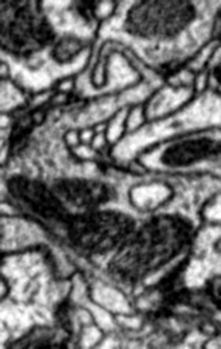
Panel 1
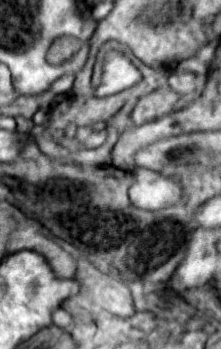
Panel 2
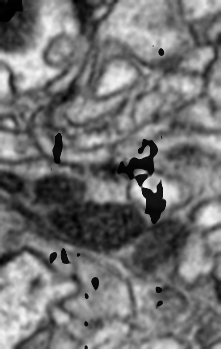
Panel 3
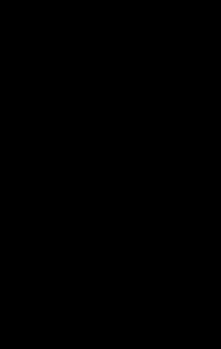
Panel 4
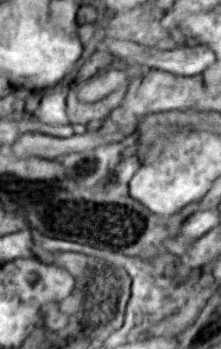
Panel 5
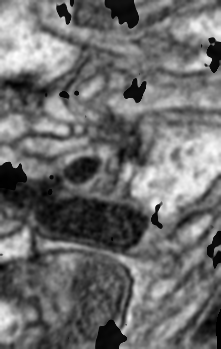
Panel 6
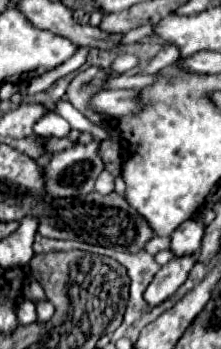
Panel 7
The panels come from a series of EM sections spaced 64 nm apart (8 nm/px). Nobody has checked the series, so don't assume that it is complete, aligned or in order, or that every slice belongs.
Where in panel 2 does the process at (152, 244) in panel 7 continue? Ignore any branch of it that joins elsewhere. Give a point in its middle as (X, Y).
(202, 263)

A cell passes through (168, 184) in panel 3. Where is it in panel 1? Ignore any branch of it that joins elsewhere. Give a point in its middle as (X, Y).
(148, 196)

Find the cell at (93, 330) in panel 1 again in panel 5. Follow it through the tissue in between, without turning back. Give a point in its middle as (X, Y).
(56, 321)

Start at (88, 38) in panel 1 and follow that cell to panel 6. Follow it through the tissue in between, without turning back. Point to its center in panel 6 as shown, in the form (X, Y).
(13, 48)

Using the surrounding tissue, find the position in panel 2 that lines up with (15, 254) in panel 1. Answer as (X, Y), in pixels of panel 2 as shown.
(15, 254)

